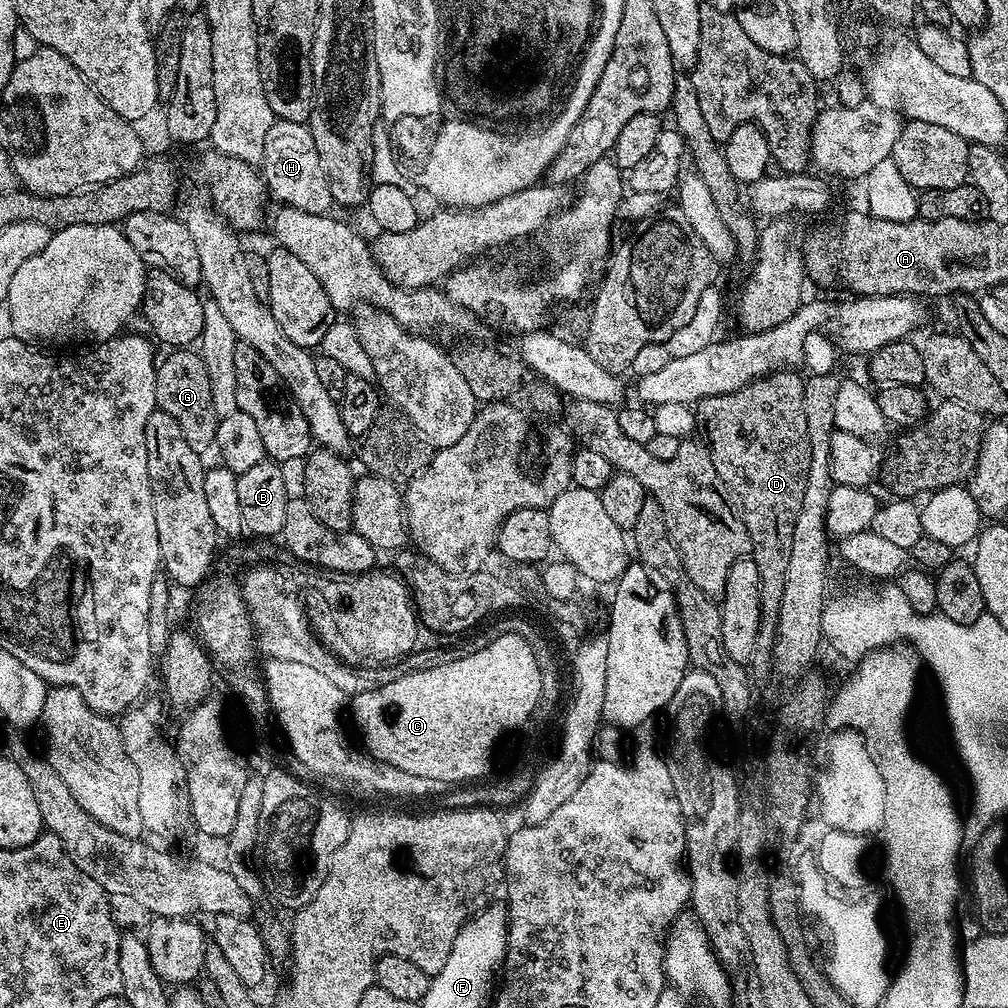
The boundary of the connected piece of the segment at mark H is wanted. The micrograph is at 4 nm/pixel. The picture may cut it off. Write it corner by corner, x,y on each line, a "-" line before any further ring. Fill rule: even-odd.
273,119
270,130
266,130
262,175
269,193
275,199
277,196
281,205
315,216
323,216
333,211
334,201
328,175
318,158
318,146
314,146
312,129
308,124

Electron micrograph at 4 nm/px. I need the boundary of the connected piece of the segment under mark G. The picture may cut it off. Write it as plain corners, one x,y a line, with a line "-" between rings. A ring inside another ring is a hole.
172,350
165,360
159,361
156,370
156,406
159,411
170,414
182,430
182,438
190,450
204,454
216,443
218,417
214,410
214,398
210,398
210,374
202,362
199,351

